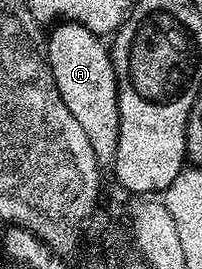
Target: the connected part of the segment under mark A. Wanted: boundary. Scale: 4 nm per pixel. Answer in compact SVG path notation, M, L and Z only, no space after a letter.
M58 22L46 36L46 53L64 106L72 113L72 118L80 122L92 150L102 166L113 165L118 145L118 79L114 74L114 64L110 60L109 47L103 37L97 36L79 24Z

